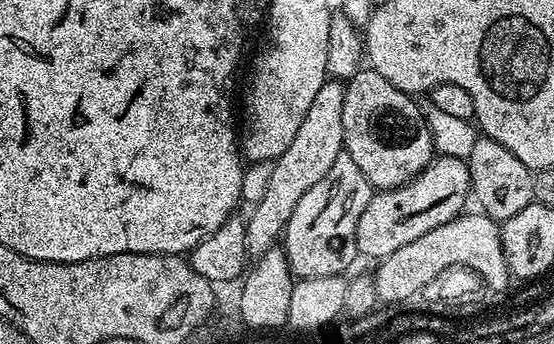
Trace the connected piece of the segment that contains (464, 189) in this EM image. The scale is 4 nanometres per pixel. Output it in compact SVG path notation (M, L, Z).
M438 156L430 161L419 176L401 188L378 190L371 195L360 222L356 225L356 246L359 257L371 256L374 262L392 255L400 246L416 242L430 230L452 222L467 211L466 199L472 196L470 165L467 161L451 156Z

